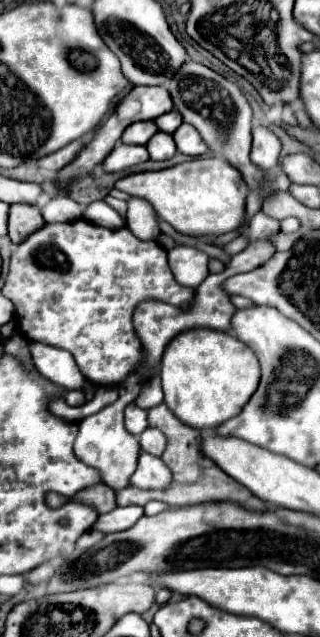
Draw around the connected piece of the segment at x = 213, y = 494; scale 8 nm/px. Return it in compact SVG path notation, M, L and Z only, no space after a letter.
M165 403L153 407L147 413L149 426L161 429L167 437L167 449L161 455L161 459L173 471L173 485L171 485L171 489L165 489L165 491L143 491L143 489L135 489L135 487L121 489L119 493L115 493L117 505L121 505L121 507L123 505L145 505L151 499L159 499L159 501L165 501L167 505L179 505L179 507L215 503L215 501L235 501L243 509L251 509L255 513L267 511L267 505L259 497L255 497L247 487L237 483L233 477L229 477L223 469L219 469L211 459L207 459L201 453L201 433L197 429L181 423L167 409Z

